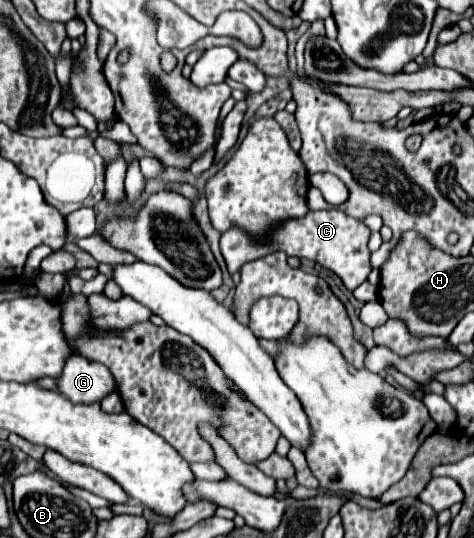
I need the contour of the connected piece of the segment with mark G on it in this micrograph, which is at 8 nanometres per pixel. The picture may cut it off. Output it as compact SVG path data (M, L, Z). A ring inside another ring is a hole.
M70 355L66 359L62 373L56 377L56 385L58 385L58 391L66 399L70 399L72 403L96 403L96 401L102 401L110 391L116 389L114 381L112 381L112 375L108 373L108 369L102 363L88 361L80 355Z

